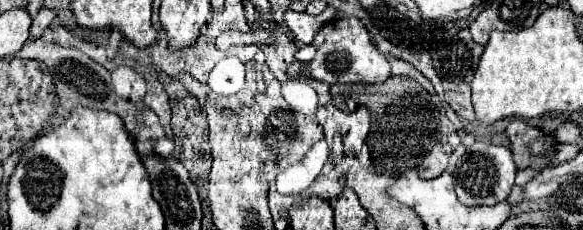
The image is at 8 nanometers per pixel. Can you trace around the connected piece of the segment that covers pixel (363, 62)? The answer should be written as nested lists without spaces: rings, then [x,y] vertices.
[[[357,17],[331,19],[319,29],[313,43],[317,47],[315,59],[311,63],[299,63],[299,61],[291,63],[289,77],[297,77],[301,69],[307,69],[309,75],[331,85],[331,83],[383,83],[391,75],[387,57],[377,51],[377,47],[371,43],[365,25]]]

